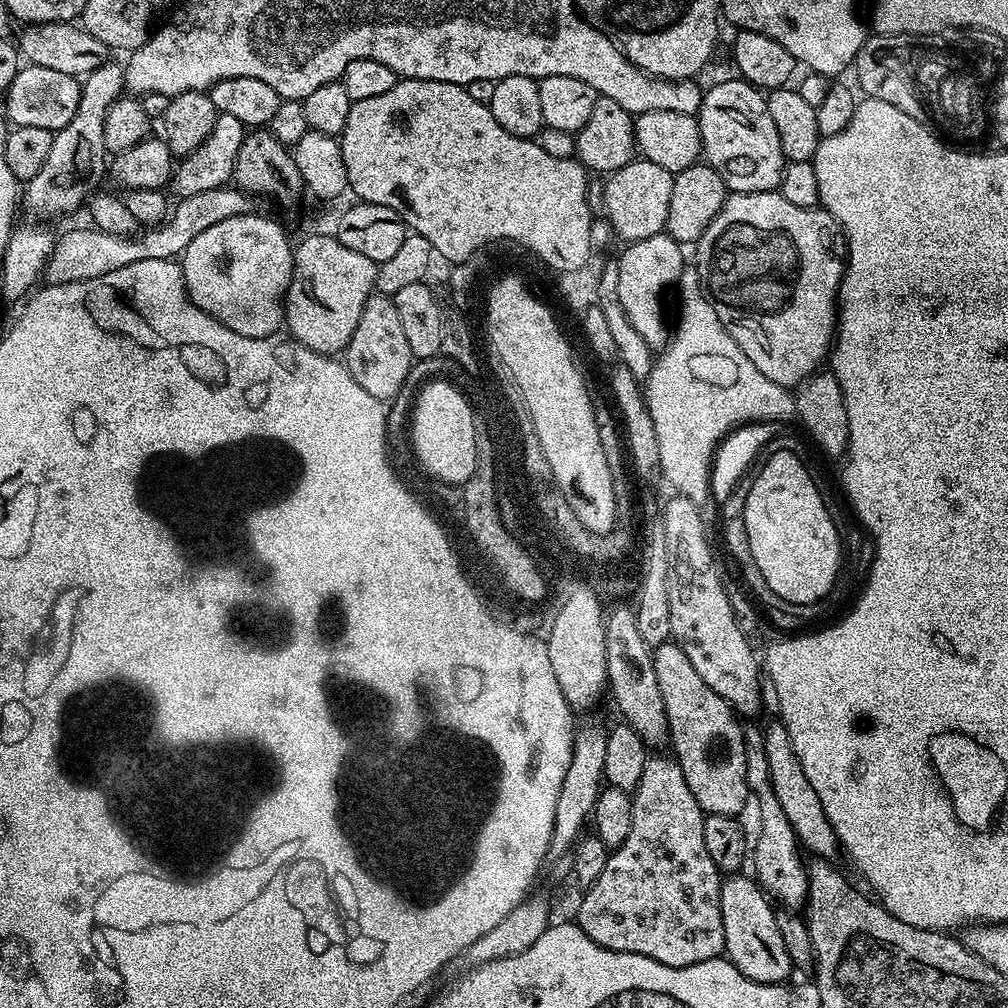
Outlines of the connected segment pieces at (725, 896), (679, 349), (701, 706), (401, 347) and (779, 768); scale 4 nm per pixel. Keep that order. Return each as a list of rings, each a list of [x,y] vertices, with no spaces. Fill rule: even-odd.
[[[729,875],[720,886],[722,930],[724,931],[723,955],[734,967],[742,970],[742,974],[746,974],[746,978],[750,978],[754,982],[759,984],[784,984],[787,981],[787,976],[794,972],[794,965],[790,954],[786,954],[786,946],[782,942],[782,930],[778,930],[777,909],[772,908],[773,901],[769,899],[751,875],[740,875]]]
[[[699,287],[688,288],[684,292],[684,321],[671,333],[666,347],[655,357],[652,373],[646,377],[643,385],[644,400],[648,406],[650,418],[658,440],[660,458],[659,475],[673,489],[688,500],[695,499],[694,492],[702,492],[704,480],[708,474],[707,462],[718,442],[729,435],[729,429],[743,424],[779,421],[780,403],[789,403],[787,391],[779,388],[778,382],[770,382],[742,354],[742,346],[730,338],[726,326],[714,314],[714,306]]]
[[[675,642],[659,644],[653,651],[652,661],[668,719],[670,752],[686,778],[686,786],[690,786],[690,794],[694,794],[705,813],[739,817],[739,812],[750,804],[750,793],[746,778],[745,729],[739,724],[737,713],[702,682],[690,658],[686,658]]]
[[[373,294],[362,310],[362,318],[358,318],[358,326],[354,326],[354,334],[348,347],[342,353],[346,361],[348,373],[374,398],[388,402],[404,388],[408,375],[412,372],[414,357],[402,330],[402,321],[398,319],[398,306],[394,306],[391,296]]]
[[[773,718],[763,729],[763,734],[770,782],[773,784],[774,794],[777,795],[783,813],[796,832],[796,839],[805,849],[808,847],[812,851],[813,857],[835,857],[835,852],[838,852],[836,835],[826,818],[826,810],[822,810],[822,802],[818,802],[818,794],[814,794],[814,786],[810,786],[810,778],[806,778],[806,770],[802,770],[802,762],[798,762],[798,754],[790,742],[790,734],[783,720]]]

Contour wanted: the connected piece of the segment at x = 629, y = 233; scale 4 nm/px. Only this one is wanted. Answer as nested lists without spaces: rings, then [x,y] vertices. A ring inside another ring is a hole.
[[[643,158],[631,160],[622,170],[611,173],[606,180],[606,209],[612,228],[624,242],[650,238],[665,231],[670,214],[670,190],[673,173],[662,170]]]

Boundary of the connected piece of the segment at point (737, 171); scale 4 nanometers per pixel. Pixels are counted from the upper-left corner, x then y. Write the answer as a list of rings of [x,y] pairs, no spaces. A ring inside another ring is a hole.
[[[739,78],[724,80],[704,92],[698,119],[703,159],[722,178],[729,193],[779,189],[786,161],[778,142],[778,130],[770,118],[768,102],[761,89]]]

